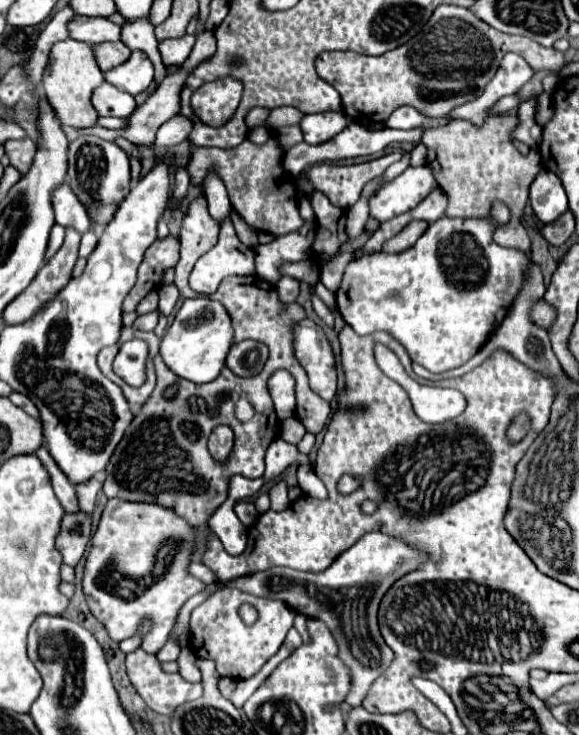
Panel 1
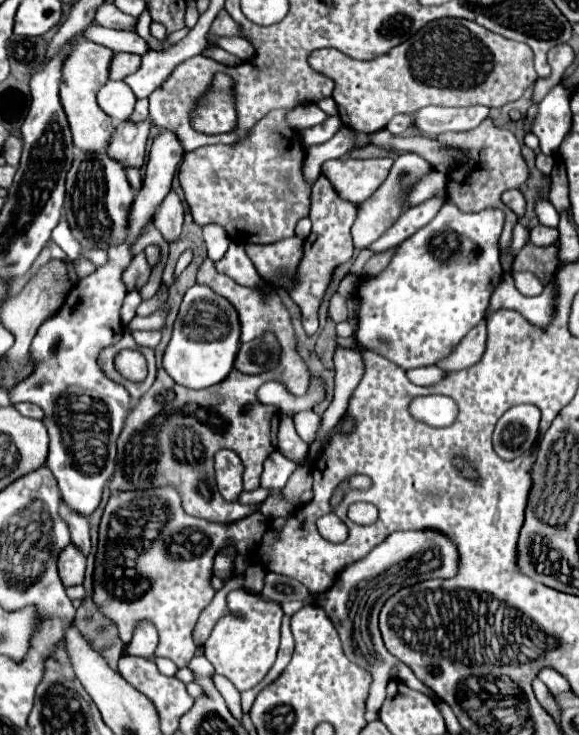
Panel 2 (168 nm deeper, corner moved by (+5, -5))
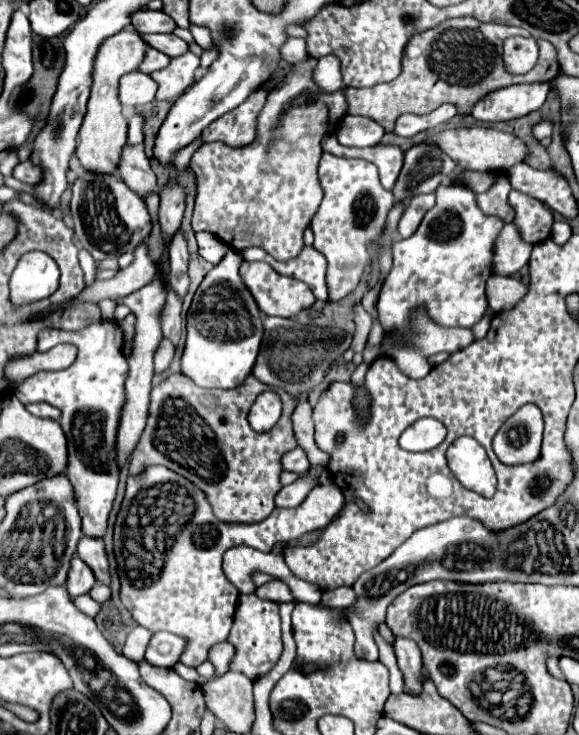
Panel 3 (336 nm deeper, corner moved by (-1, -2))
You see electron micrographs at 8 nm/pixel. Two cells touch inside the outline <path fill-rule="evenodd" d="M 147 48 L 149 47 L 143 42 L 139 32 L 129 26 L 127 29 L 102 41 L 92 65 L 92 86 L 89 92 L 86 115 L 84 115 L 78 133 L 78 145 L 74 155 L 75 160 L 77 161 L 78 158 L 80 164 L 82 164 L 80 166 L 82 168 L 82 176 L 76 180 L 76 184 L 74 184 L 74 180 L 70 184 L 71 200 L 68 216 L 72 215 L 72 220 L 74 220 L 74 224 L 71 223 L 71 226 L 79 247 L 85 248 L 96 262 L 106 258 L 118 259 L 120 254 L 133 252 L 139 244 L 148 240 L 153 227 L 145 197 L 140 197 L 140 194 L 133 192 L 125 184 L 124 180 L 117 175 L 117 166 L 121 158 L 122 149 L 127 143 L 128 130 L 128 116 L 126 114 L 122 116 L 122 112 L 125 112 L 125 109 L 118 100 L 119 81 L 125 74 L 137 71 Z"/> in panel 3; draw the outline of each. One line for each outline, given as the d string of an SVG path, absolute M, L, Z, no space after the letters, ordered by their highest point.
M129 26L102 41L92 65L92 86L89 92L86 115L78 133L78 145L74 158L80 160L80 168L89 172L117 173L122 149L127 143L128 116L118 100L119 81L122 76L137 71L148 45L139 32Z
M81 170L82 176L70 184L71 223L74 237L80 248L85 248L96 262L117 258L125 252L133 252L139 244L148 240L153 221L146 206L145 197L140 197L127 186L115 172L99 173Z

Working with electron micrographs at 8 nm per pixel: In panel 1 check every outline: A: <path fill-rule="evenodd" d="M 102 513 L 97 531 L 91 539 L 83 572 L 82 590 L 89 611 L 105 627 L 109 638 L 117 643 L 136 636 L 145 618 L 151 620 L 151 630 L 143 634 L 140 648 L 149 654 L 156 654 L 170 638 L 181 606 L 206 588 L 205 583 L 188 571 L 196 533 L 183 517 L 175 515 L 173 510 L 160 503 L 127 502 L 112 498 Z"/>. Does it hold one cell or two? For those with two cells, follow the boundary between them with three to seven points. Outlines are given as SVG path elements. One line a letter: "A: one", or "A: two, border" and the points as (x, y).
A: one

